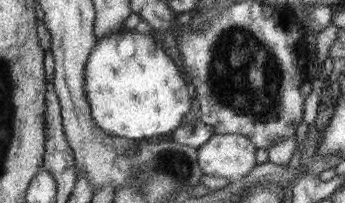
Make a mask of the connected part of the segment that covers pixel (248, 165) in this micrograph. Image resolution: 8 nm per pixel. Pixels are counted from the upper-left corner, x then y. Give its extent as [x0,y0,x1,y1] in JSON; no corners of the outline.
[197,133,258,182]

